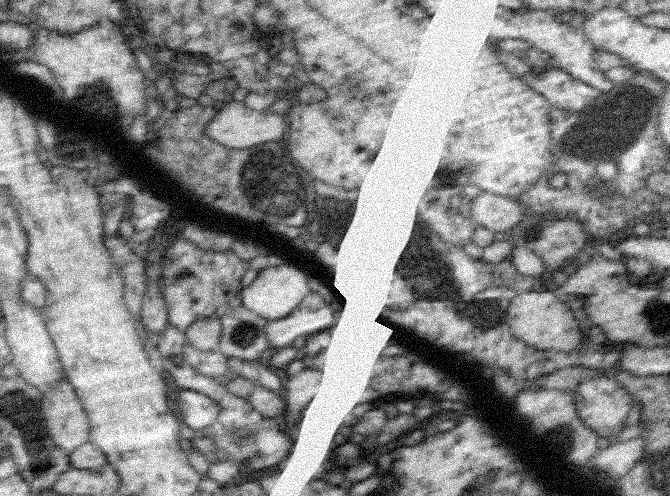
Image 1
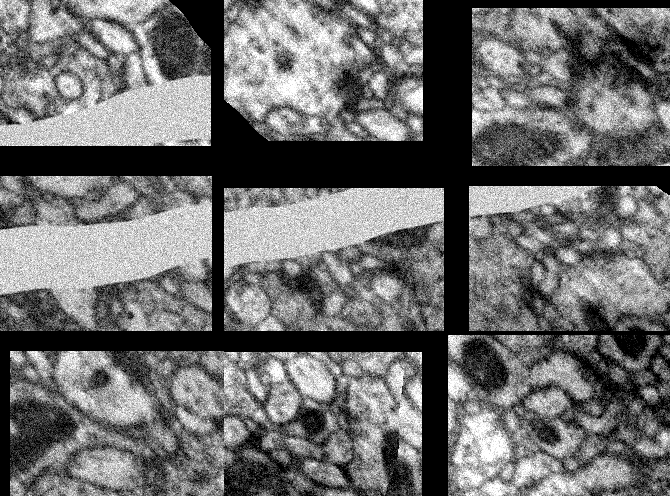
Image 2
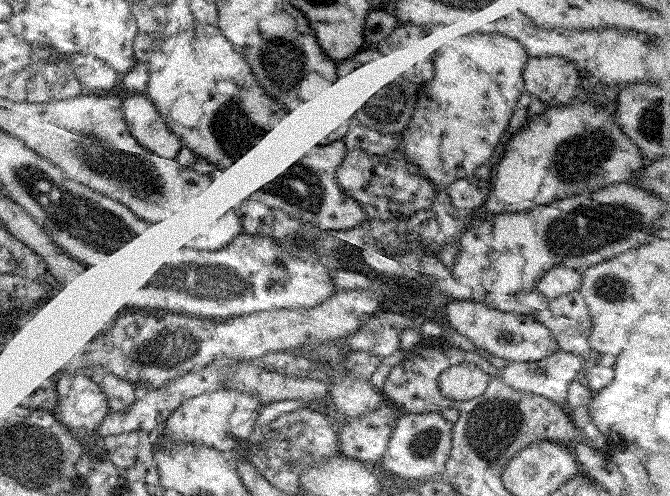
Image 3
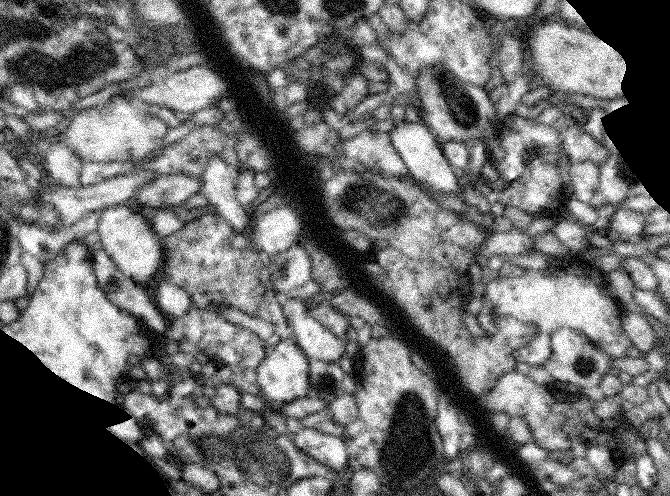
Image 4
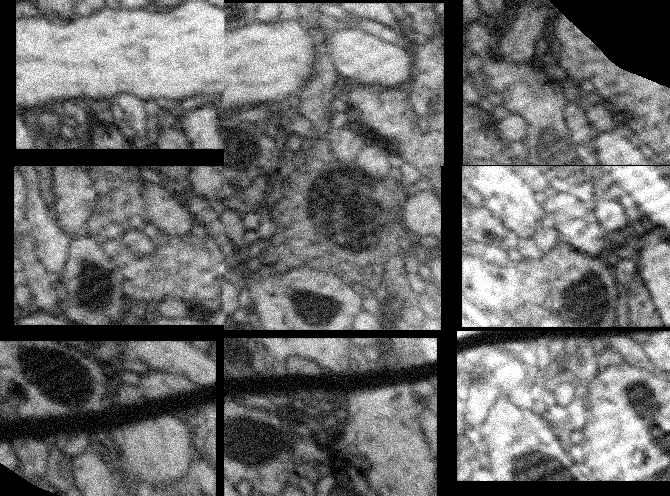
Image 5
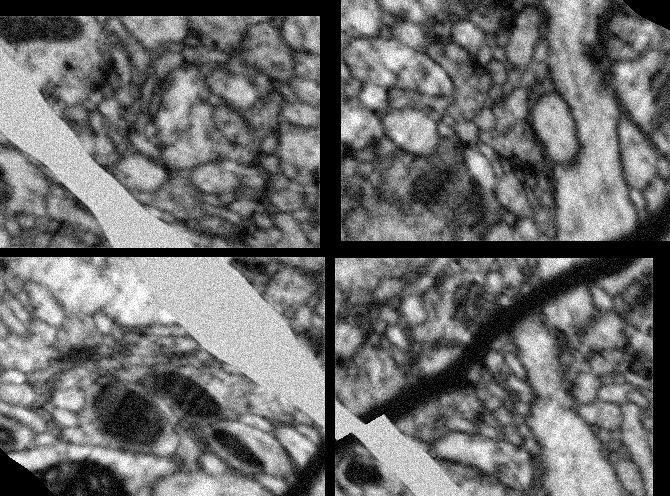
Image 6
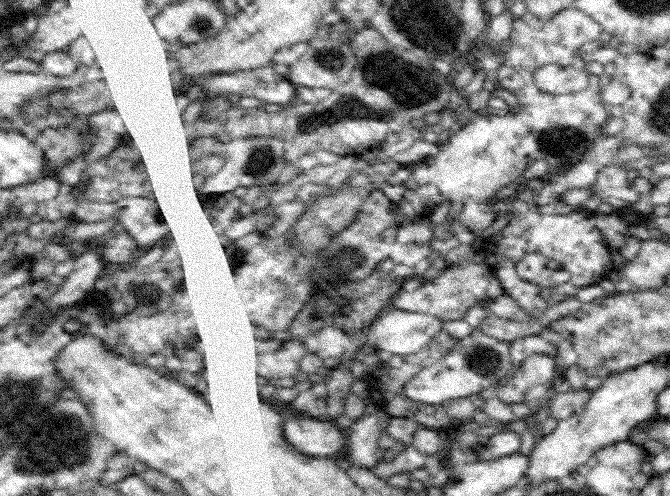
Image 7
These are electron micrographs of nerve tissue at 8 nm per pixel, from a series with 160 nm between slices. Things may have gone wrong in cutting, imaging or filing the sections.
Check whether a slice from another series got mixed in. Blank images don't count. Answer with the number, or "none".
3

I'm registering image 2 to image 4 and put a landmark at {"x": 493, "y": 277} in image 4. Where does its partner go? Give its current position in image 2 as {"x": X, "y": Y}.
{"x": 545, "y": 278}

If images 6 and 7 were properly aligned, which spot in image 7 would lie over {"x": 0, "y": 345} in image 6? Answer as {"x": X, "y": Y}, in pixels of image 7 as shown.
{"x": 554, "y": 15}

